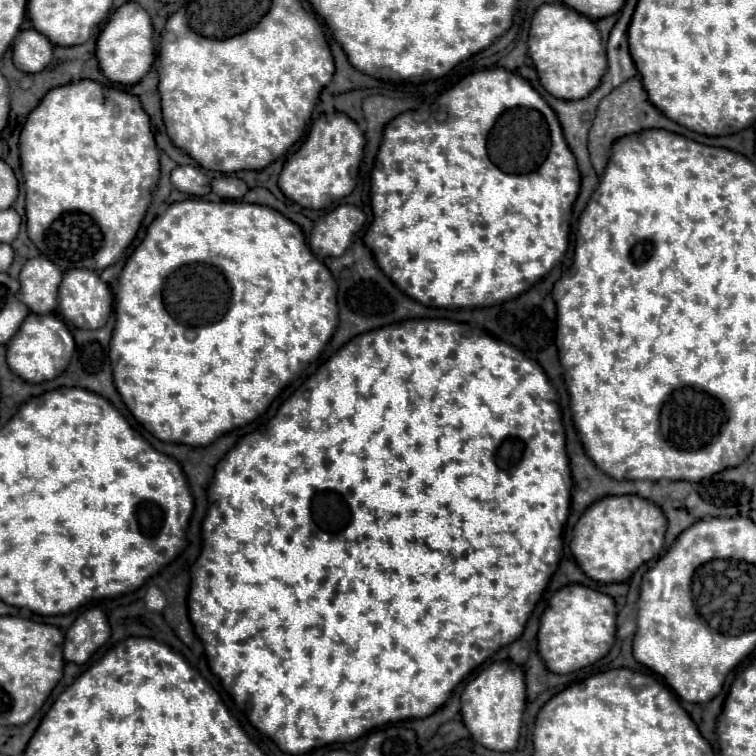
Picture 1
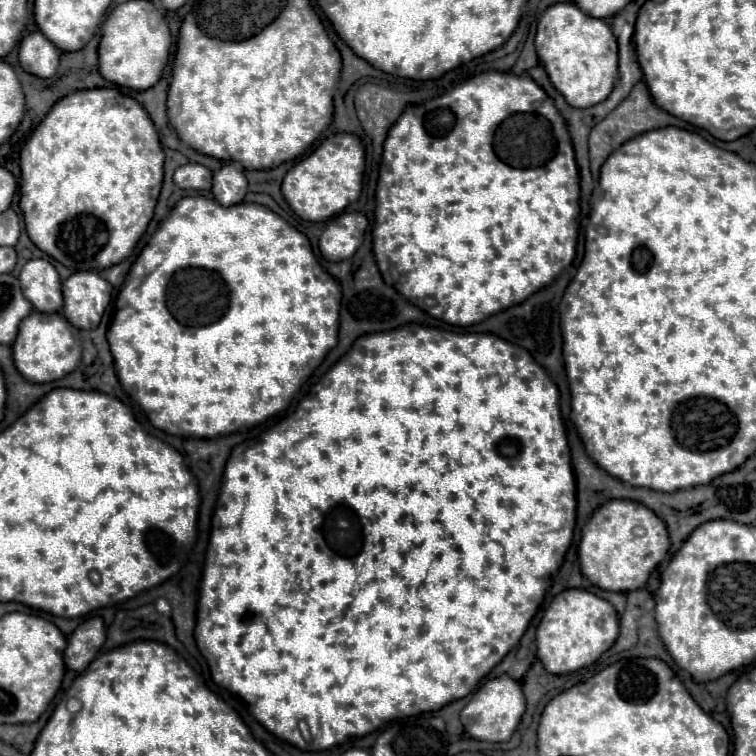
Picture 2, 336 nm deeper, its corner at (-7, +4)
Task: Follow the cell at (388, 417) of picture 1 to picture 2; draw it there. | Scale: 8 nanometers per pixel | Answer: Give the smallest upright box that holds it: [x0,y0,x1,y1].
[195,324,576,750]

